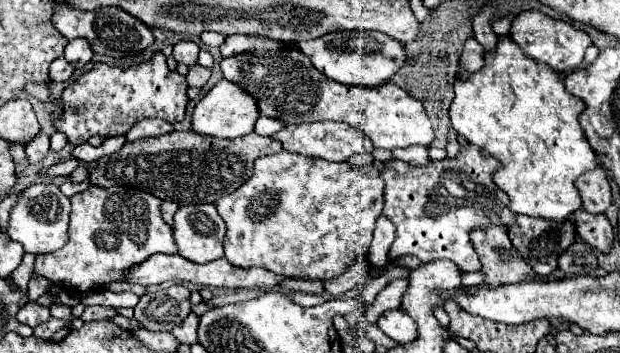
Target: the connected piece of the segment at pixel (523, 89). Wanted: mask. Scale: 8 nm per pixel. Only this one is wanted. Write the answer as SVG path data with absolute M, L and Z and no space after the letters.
M501 37L497 49L485 53L485 67L481 71L469 75L465 83L455 83L455 99L449 109L453 129L501 163L493 173L493 183L507 193L509 209L517 215L541 217L555 223L565 223L571 213L581 209L575 179L597 167L597 157L577 123L579 113L581 99L573 99L565 91L559 73L545 67L545 63L529 59L509 37Z

